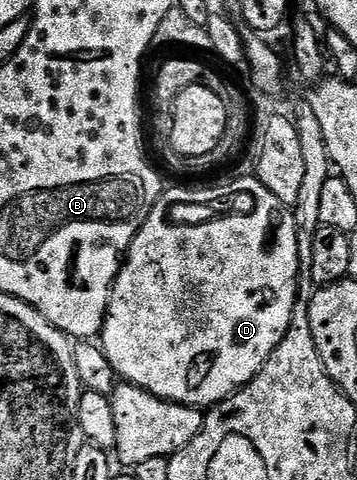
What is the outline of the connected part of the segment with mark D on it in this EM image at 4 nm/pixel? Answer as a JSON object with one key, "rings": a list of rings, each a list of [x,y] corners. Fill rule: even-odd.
{"rings":[[[257,177],[238,178],[231,186],[214,186],[211,190],[185,190],[178,186],[175,190],[163,189],[158,203],[152,208],[148,220],[132,240],[130,249],[122,263],[122,271],[114,281],[114,291],[110,294],[110,306],[106,309],[106,322],[102,325],[100,345],[108,356],[112,368],[119,379],[131,386],[139,386],[158,398],[167,398],[170,402],[179,402],[181,406],[209,408],[217,406],[225,398],[231,398],[242,386],[248,385],[264,368],[272,352],[284,340],[294,315],[294,305],[298,299],[298,233],[293,213],[258,182]],[[210,206],[238,206],[229,214],[222,210],[219,214],[210,214]]]}

